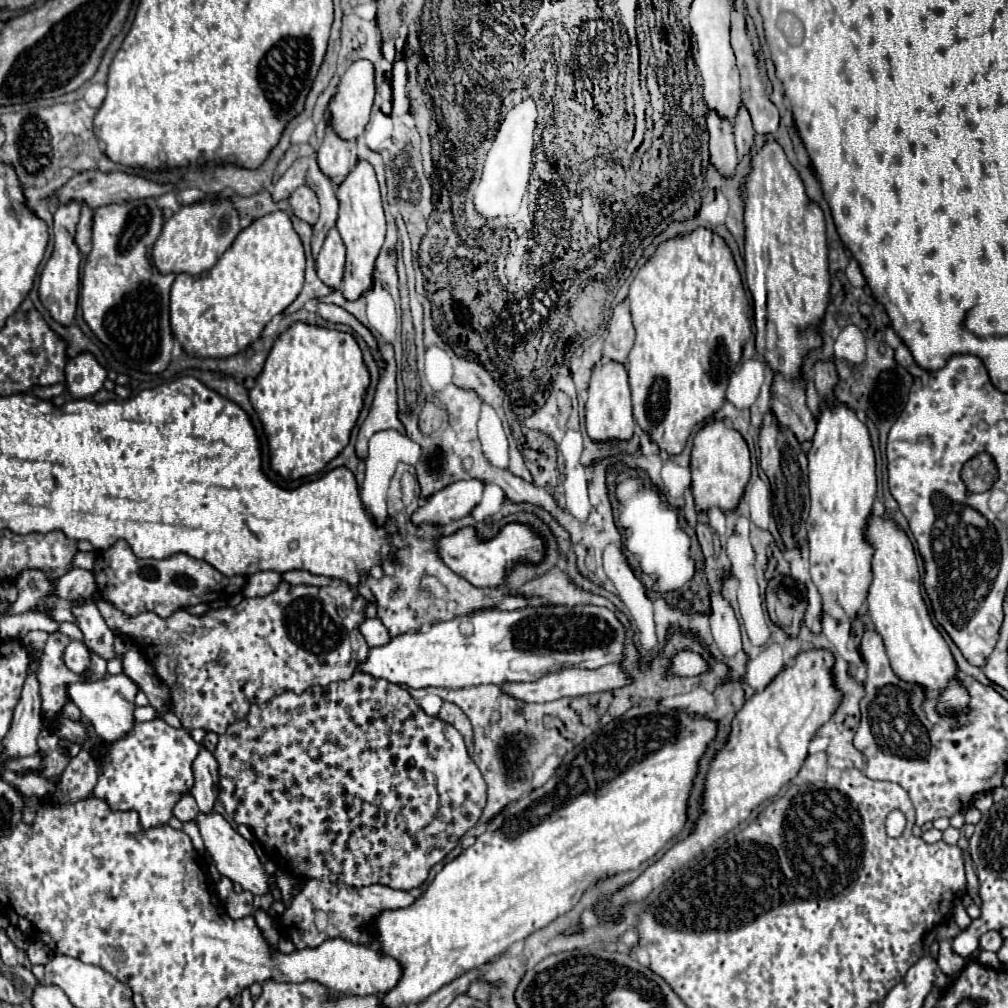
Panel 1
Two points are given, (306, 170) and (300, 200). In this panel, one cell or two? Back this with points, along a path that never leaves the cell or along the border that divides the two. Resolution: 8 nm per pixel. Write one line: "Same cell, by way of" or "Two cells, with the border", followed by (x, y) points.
Two cells, with the border (288, 200), (292, 192), (296, 191), (296, 188), (308, 185), (316, 193), (321, 209)

